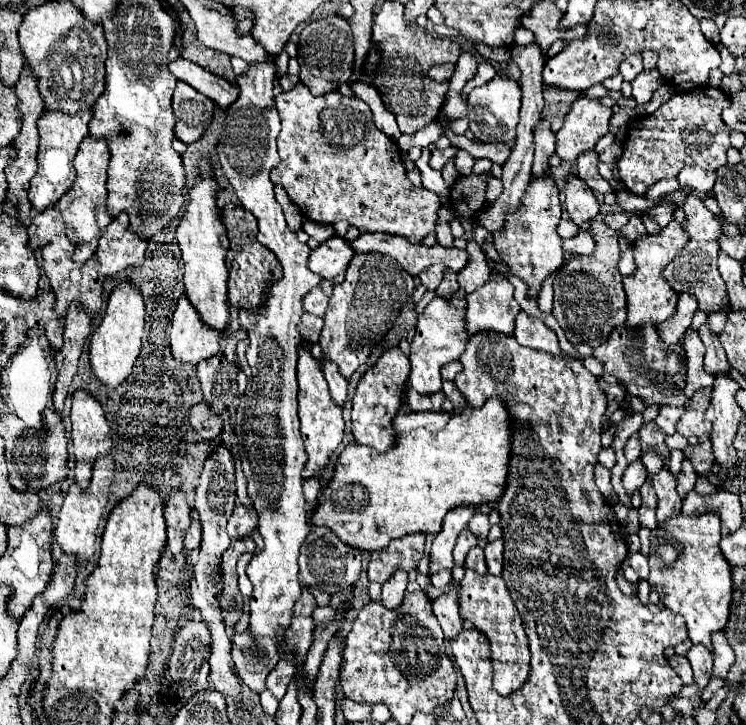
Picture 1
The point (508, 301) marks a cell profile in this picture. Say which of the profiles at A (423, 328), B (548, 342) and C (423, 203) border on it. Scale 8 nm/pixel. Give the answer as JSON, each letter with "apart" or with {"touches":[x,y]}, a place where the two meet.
{"A":{"touches":[464,315]},"B":{"touches":[514,321]},"C":"apart"}

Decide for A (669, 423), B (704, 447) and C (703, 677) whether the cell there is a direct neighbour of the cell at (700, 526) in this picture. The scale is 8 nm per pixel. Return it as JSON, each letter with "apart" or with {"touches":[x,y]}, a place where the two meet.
{"A":"apart","B":"apart","C":{"touches":[703,645]}}

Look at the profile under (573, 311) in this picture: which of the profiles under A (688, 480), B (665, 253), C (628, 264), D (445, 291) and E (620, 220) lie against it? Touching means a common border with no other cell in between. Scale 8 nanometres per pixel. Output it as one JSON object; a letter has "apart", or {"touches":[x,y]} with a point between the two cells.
{"A":"apart","B":{"touches":[626,299]},"C":{"touches":[618,267]},"D":"apart","E":{"touches":[610,227]}}

